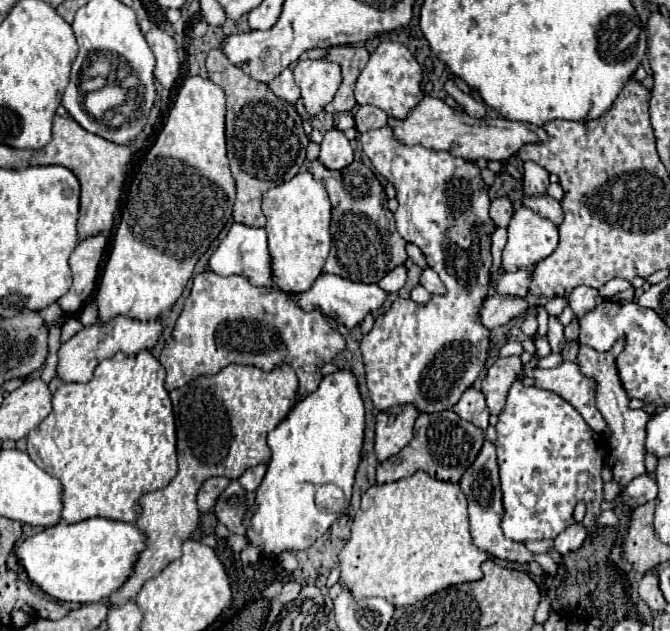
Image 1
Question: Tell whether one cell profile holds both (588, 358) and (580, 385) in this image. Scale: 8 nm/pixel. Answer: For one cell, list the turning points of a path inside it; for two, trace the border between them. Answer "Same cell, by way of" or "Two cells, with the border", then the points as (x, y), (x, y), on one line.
Two cells, with the border (580, 345), (579, 364), (583, 374), (586, 374), (589, 378), (594, 378), (597, 383), (596, 405), (611, 431), (610, 437), (607, 438)

